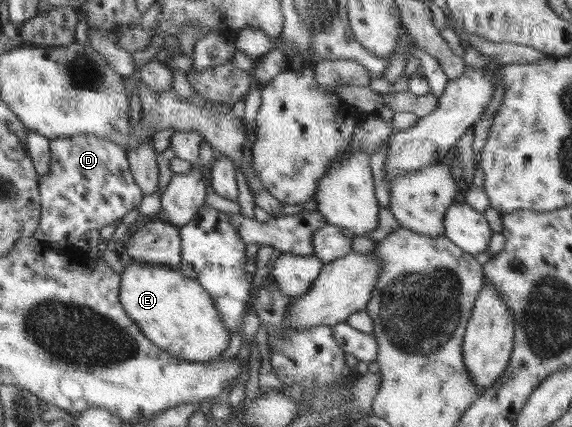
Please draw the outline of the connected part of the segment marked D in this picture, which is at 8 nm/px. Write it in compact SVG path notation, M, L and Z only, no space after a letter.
M91 134L50 140L50 170L48 175L37 179L41 204L40 224L37 230L45 244L66 241L67 244L74 245L84 233L114 224L141 203L144 195L133 179L126 152L110 139Z

